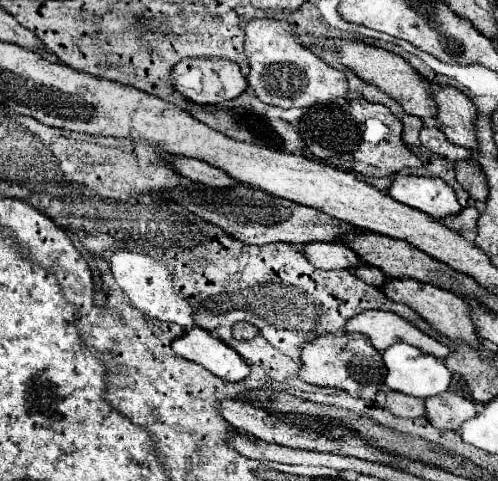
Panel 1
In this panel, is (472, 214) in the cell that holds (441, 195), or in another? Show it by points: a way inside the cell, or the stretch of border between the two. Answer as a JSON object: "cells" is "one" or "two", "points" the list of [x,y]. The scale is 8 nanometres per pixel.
{"cells":"two","points":[[436,219],[450,217],[452,214],[459,214],[463,209]]}

